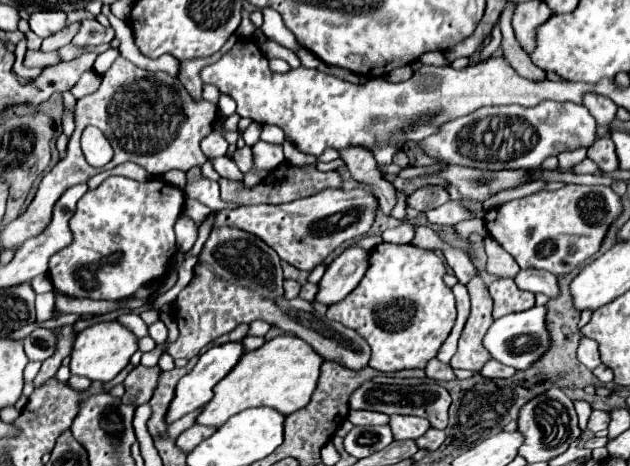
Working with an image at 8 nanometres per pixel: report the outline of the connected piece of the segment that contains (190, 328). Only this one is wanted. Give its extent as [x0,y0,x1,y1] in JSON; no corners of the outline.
[167,226,371,370]

